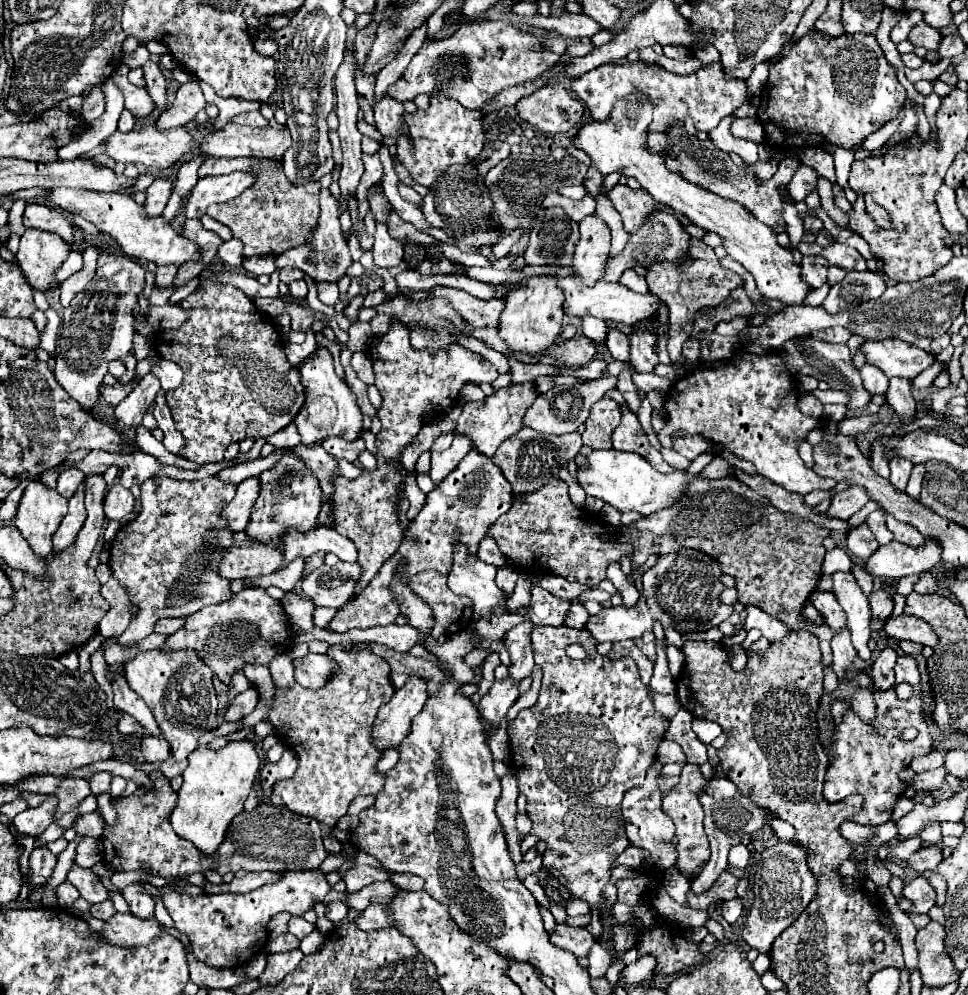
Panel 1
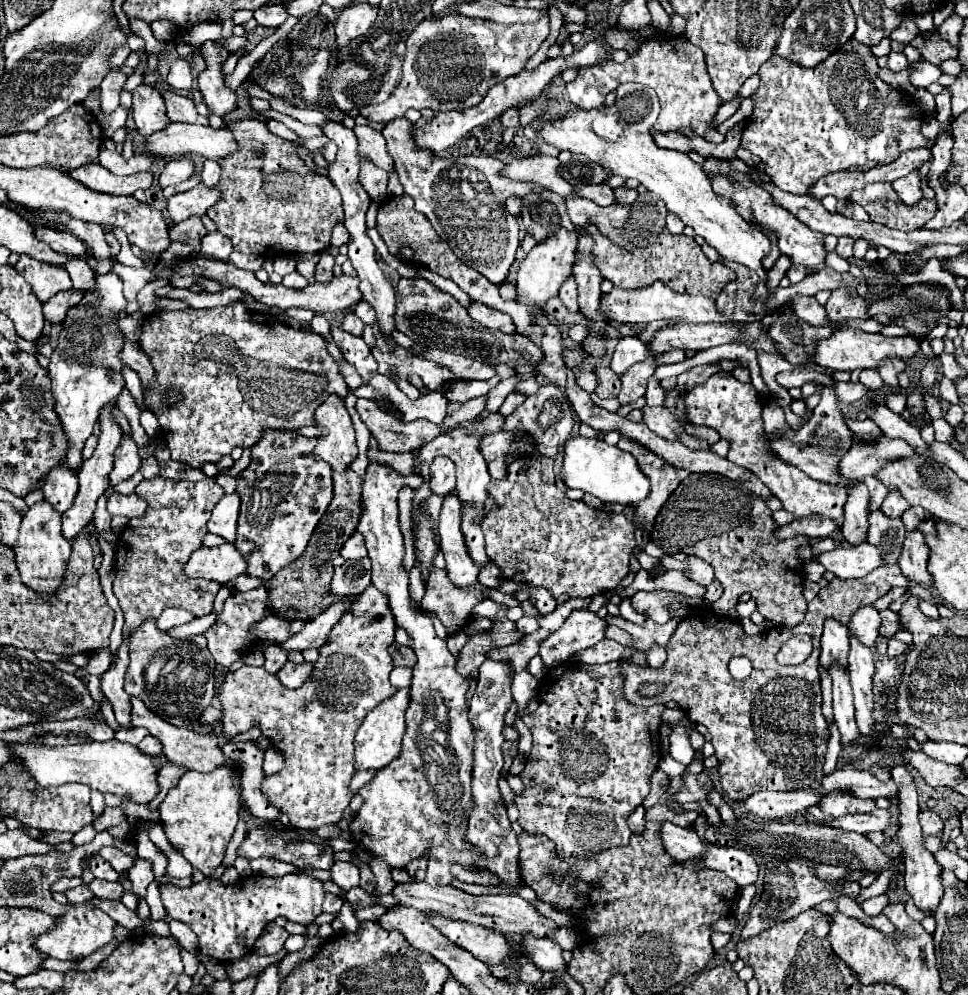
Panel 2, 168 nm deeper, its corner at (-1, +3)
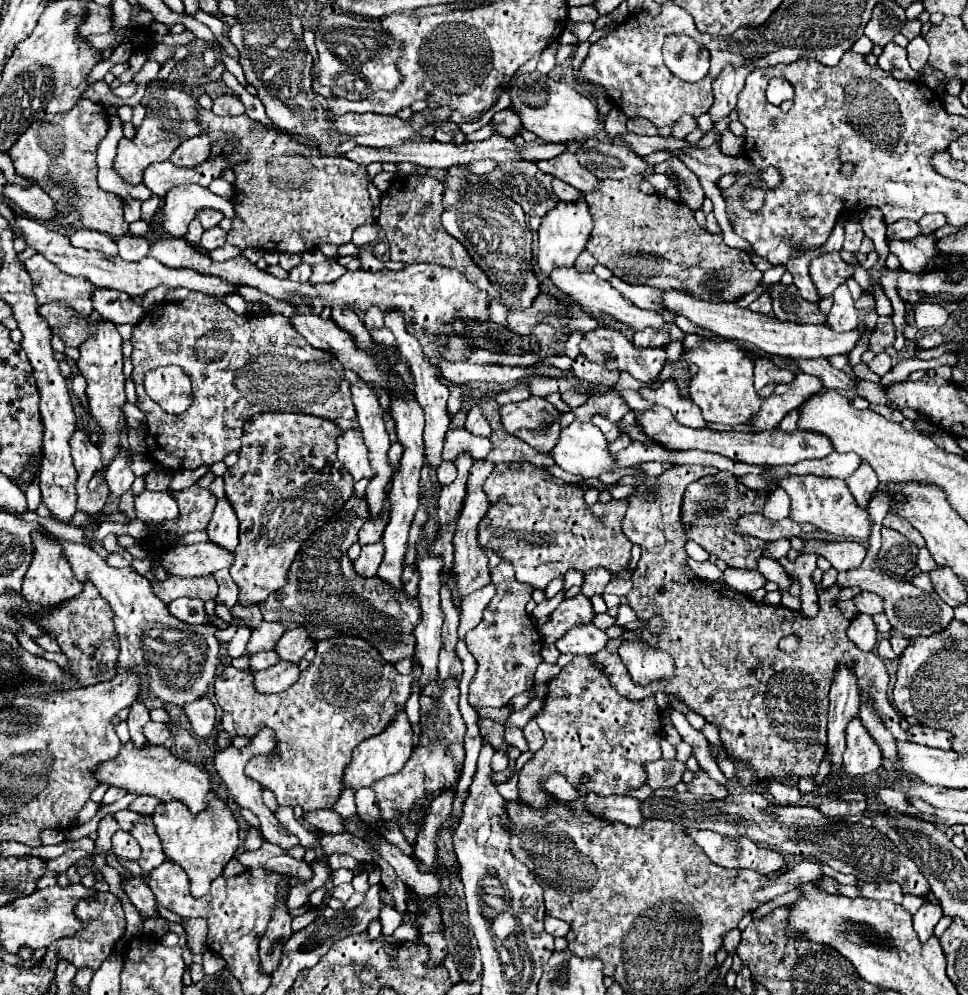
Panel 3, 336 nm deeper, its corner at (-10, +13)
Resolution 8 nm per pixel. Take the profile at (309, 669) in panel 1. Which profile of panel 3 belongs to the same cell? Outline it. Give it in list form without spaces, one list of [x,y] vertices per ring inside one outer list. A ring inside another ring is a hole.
[[[279,661],[277,665],[263,669],[259,673],[253,673],[255,689],[263,695],[285,691],[295,683],[295,679],[299,679],[299,667],[285,661]]]

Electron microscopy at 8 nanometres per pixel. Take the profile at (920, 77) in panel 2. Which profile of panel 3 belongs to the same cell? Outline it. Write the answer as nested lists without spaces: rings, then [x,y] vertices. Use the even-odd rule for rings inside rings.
[[[915,37],[913,41],[909,41],[907,61],[915,71],[921,71],[927,65],[927,57],[929,57],[929,47],[927,47],[927,41],[923,37]]]

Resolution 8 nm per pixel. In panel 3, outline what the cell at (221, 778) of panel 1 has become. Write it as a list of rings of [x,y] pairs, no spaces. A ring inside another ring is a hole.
[[[211,797],[211,805],[199,815],[191,815],[189,809],[179,801],[161,803],[153,813],[153,823],[167,861],[177,863],[189,875],[191,895],[195,895],[195,899],[207,895],[211,881],[215,881],[223,873],[225,863],[235,855],[239,845],[239,827],[227,807],[227,801]]]

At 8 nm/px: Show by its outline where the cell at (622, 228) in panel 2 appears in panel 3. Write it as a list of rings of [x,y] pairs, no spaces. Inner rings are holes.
[[[553,179],[553,189],[555,189],[555,195],[561,199],[561,201],[575,201],[579,197],[579,191],[559,179]]]

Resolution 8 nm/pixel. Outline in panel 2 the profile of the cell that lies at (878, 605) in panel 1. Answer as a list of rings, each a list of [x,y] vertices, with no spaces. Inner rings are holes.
[[[866,605],[862,609],[858,609],[854,615],[852,615],[852,621],[848,623],[848,629],[864,643],[864,645],[870,645],[874,647],[876,643],[876,637],[880,635],[878,629],[882,625],[882,617],[880,617],[880,611],[872,605]]]

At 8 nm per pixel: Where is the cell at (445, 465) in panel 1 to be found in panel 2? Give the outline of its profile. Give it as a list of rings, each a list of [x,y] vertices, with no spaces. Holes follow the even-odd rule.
[[[439,456],[430,465],[430,489],[432,493],[444,497],[446,493],[455,490],[456,467],[454,462],[446,456]]]

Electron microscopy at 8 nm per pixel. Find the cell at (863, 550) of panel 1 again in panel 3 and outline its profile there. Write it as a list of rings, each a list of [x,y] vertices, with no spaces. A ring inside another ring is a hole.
[[[861,461],[859,471],[851,473],[851,475],[845,479],[845,483],[847,483],[849,491],[853,493],[855,501],[859,503],[859,507],[867,507],[867,503],[869,503],[869,499],[871,499],[871,491],[875,491],[875,487],[879,485],[879,479],[877,479],[875,471],[871,471],[871,465]]]

